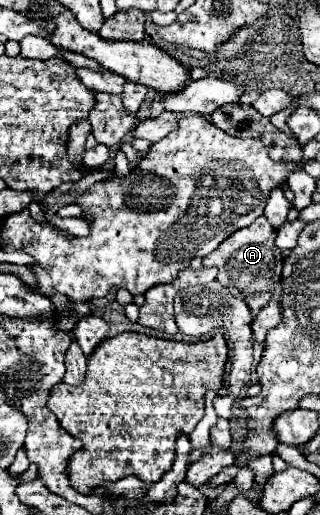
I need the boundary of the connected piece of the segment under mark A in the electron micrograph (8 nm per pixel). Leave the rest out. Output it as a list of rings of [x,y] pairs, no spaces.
[[[258,217],[254,225],[246,229],[238,229],[236,233],[232,233],[232,237],[228,237],[228,241],[222,241],[218,249],[214,249],[208,257],[202,259],[204,267],[218,267],[216,279],[228,289],[236,291],[236,297],[242,297],[250,305],[252,315],[256,315],[260,307],[264,307],[272,299],[274,291],[280,285],[284,255],[274,245],[274,239],[276,239],[276,231],[268,223],[268,219]]]

